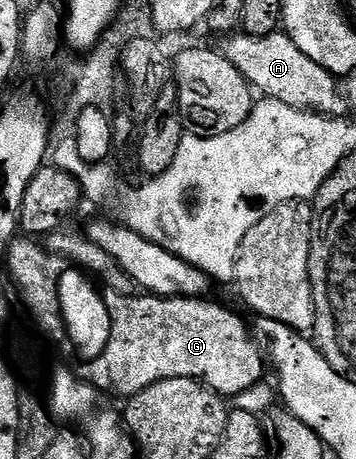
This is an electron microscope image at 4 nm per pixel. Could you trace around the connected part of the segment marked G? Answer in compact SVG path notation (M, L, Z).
M126 296L121 299L119 306L116 304L110 306L111 314L111 338L108 340L107 347L104 348L102 357L96 362L98 374L89 375L88 381L95 390L105 392L105 390L115 390L118 394L126 394L125 396L133 396L138 394L144 388L148 388L152 384L156 384L160 380L168 380L169 378L195 378L197 382L204 386L209 386L218 394L223 396L237 396L245 392L245 390L253 390L258 382L263 381L262 374L262 358L264 362L264 354L260 349L259 343L252 337L251 331L248 329L248 322L241 318L238 314L233 314L226 306L221 306L218 302L206 302L205 297L201 298L160 298L157 296Z

